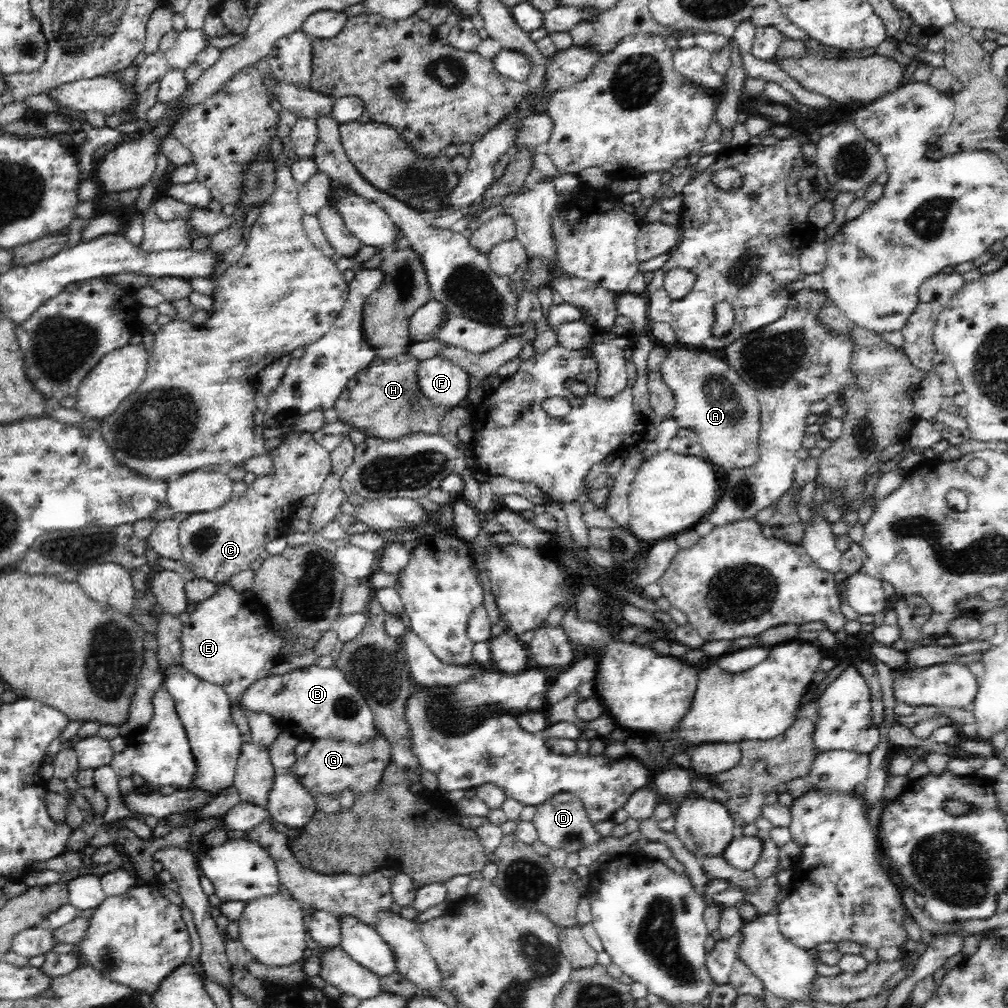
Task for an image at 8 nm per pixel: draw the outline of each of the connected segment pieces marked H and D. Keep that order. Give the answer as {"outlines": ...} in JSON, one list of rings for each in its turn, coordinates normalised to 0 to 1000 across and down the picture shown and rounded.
{"outlines":[[[[407,350],[388,356],[375,356],[366,364],[355,368],[339,386],[330,405],[337,419],[345,421],[349,427],[359,428],[365,434],[379,437],[406,433],[409,430],[430,430],[437,432],[437,417],[448,404],[428,403],[420,395],[412,381],[412,366],[417,358]]],[[[554,787],[541,797],[535,798],[528,815],[536,835],[543,837],[546,842],[560,841],[563,847],[574,845],[581,838],[592,836],[596,832],[596,829],[589,823],[589,818],[582,812],[581,801],[578,800],[577,793],[565,787]]]]}

